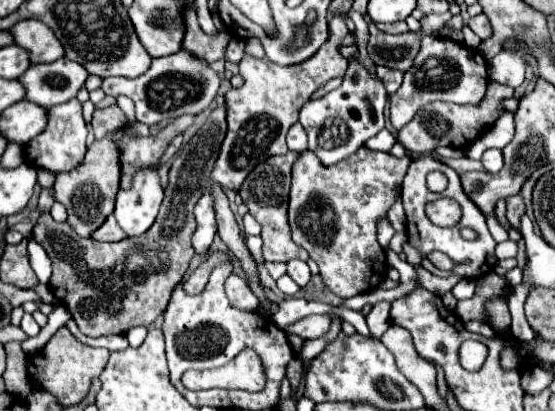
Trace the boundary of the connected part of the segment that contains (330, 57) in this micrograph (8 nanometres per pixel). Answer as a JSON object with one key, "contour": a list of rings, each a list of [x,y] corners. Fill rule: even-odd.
{"contour":[[[342,18],[330,20],[330,38],[328,42],[308,60],[294,66],[278,66],[268,58],[244,56],[240,62],[240,76],[244,78],[242,88],[226,92],[226,120],[228,132],[220,148],[220,156],[212,170],[212,180],[220,182],[224,188],[238,190],[250,170],[264,162],[270,156],[286,154],[286,132],[298,122],[298,112],[304,102],[310,100],[310,94],[322,88],[332,78],[342,78],[348,68],[348,60],[340,54],[342,40],[346,38],[348,28]]]}

